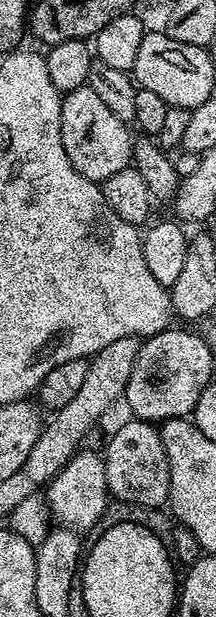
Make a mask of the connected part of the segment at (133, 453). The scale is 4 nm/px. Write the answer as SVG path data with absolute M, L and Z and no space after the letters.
M128 419L128 422L108 441L108 450L103 450L104 466L108 491L113 498L125 501L128 505L141 505L144 509L156 509L168 505L170 491L170 467L166 459L166 451L162 447L159 428L153 422L139 419Z

